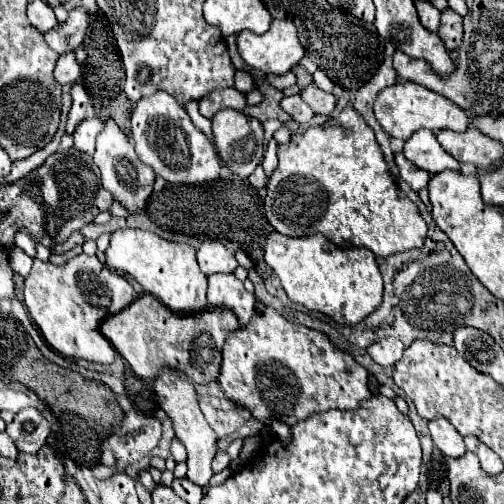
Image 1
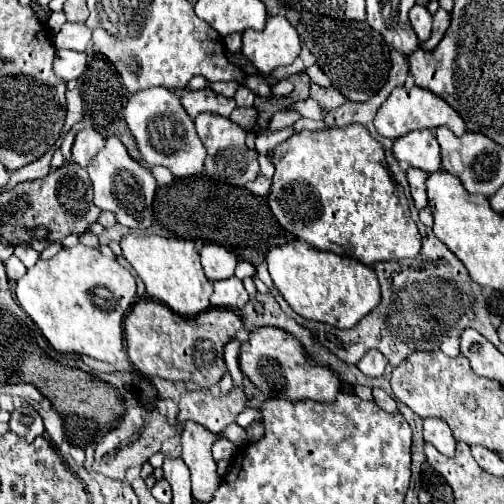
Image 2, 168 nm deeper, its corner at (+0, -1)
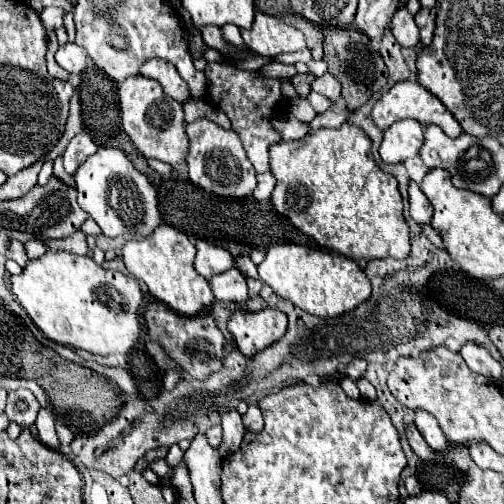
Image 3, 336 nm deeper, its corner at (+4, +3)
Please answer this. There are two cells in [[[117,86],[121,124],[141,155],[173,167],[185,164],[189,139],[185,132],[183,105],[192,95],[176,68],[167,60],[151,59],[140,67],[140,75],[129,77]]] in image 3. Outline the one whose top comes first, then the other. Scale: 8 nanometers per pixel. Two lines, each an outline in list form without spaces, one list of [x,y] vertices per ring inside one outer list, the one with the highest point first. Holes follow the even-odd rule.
[[[159,58],[148,60],[140,67],[140,75],[157,80],[164,93],[182,105],[187,104],[192,98],[188,84],[184,83],[176,68],[167,60]]]
[[[132,76],[117,86],[121,124],[141,155],[173,167],[185,164],[189,139],[185,132],[183,105],[166,95],[159,82],[152,78]]]

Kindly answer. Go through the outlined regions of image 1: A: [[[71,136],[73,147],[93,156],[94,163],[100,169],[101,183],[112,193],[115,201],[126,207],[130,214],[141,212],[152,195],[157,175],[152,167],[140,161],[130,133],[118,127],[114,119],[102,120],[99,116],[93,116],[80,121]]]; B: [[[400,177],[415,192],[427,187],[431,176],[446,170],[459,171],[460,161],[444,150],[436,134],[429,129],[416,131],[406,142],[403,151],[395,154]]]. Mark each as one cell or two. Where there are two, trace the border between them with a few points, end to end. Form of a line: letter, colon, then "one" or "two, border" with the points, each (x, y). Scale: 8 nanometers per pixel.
A: two, border (105, 120), (102, 130), (96, 137), (93, 155)
B: two, border (403, 151), (404, 156), (410, 162), (431, 175)

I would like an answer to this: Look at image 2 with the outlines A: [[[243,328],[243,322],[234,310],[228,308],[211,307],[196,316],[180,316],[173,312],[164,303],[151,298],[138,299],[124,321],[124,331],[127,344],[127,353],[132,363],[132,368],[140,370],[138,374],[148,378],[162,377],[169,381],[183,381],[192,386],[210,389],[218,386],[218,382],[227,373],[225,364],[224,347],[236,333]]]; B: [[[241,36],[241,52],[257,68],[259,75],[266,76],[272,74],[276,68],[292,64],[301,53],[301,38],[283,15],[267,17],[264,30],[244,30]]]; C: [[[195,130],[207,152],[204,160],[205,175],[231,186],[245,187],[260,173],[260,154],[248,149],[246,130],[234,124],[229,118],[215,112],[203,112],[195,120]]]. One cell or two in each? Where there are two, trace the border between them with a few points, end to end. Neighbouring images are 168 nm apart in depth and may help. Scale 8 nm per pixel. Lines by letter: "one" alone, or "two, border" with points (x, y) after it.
A: one
B: one
C: one

